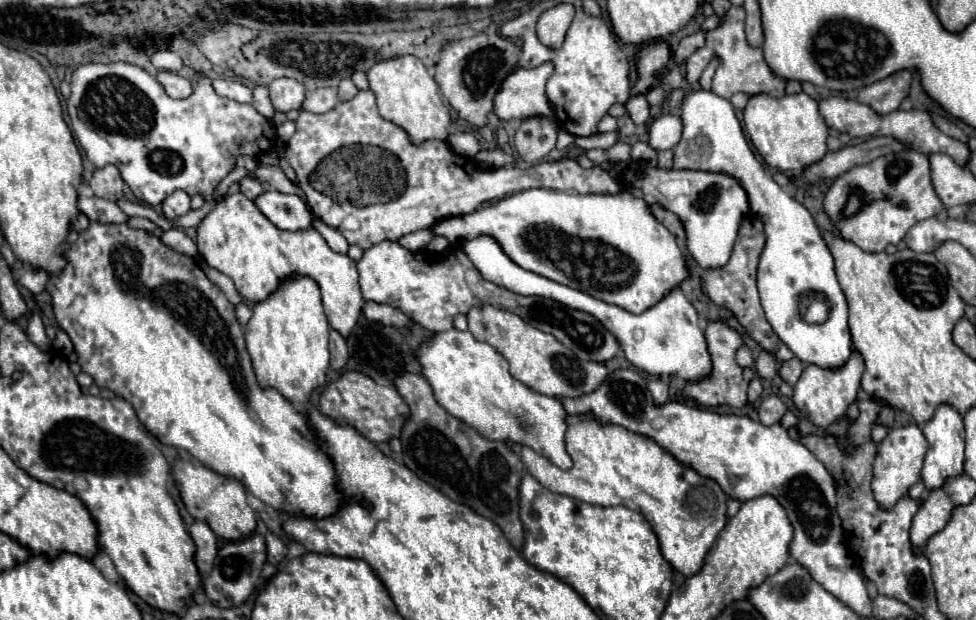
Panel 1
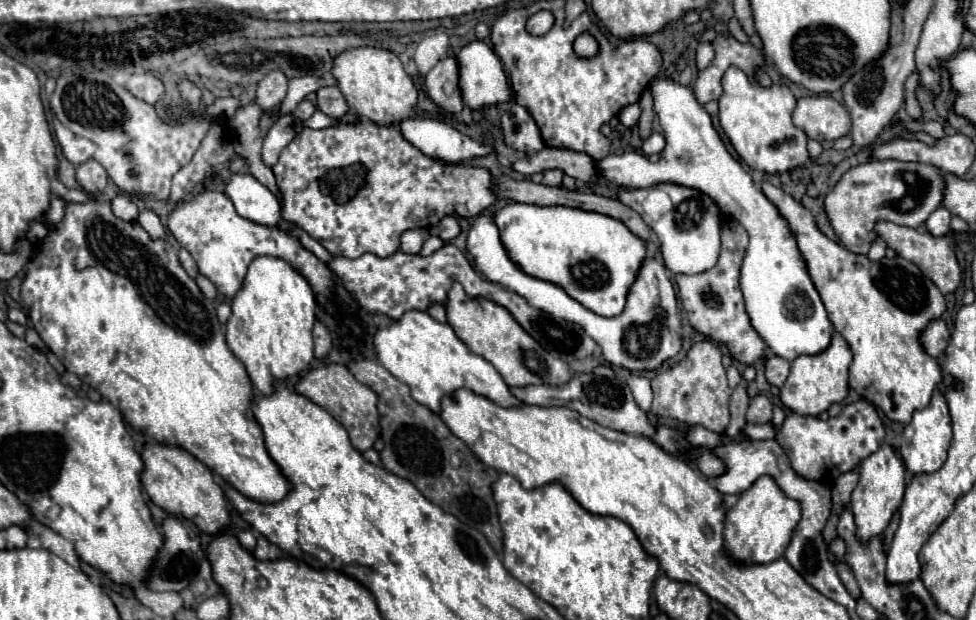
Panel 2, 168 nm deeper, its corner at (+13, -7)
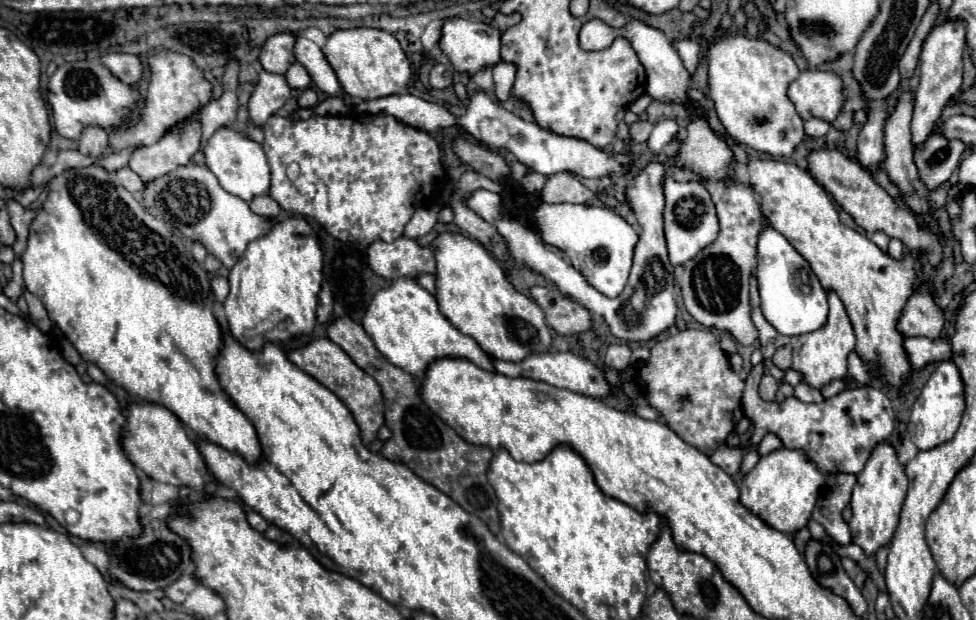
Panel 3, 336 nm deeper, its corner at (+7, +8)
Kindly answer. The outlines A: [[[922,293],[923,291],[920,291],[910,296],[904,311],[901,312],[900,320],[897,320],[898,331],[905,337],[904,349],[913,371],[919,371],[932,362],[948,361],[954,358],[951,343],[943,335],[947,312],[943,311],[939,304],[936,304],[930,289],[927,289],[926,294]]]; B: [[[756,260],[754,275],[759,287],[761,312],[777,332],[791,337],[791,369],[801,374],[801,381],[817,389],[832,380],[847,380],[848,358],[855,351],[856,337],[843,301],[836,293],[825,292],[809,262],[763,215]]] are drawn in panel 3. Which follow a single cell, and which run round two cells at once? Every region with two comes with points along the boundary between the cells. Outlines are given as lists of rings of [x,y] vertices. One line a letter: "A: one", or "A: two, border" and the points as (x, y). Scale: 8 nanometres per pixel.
A: two, border (942, 334), (935, 339), (922, 336), (905, 337)
B: two, border (827, 293), (827, 322), (814, 331), (808, 331), (791, 337)

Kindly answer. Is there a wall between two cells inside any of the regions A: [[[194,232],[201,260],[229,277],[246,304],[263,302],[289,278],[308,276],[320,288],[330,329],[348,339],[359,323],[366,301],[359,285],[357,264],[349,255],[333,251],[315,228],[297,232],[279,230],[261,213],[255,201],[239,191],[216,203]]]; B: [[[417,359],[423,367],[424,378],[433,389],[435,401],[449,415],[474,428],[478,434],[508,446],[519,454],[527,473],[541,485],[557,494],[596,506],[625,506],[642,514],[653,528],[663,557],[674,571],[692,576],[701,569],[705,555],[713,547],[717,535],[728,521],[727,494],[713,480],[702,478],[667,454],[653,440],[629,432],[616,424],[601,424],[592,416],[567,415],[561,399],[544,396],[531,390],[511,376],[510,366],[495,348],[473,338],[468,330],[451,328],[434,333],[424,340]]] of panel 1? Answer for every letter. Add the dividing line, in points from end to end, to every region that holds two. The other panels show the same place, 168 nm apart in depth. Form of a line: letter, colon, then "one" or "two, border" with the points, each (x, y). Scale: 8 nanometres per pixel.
A: one
B: two, border (567, 415), (564, 441), (572, 460), (569, 469), (553, 464), (526, 445), (508, 443)

